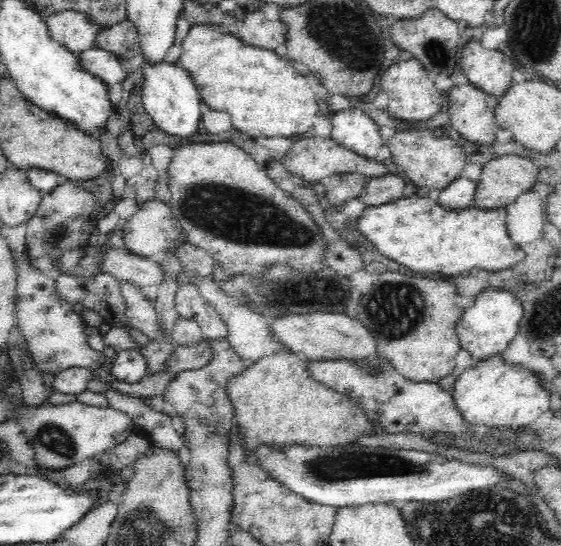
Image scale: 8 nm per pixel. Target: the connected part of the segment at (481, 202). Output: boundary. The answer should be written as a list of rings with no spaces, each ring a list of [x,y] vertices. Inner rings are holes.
[[[518,154],[498,155],[484,164],[482,174],[477,182],[473,206],[482,210],[490,210],[492,207],[507,207],[522,194],[528,192],[538,178],[538,164],[532,164],[529,158]]]

